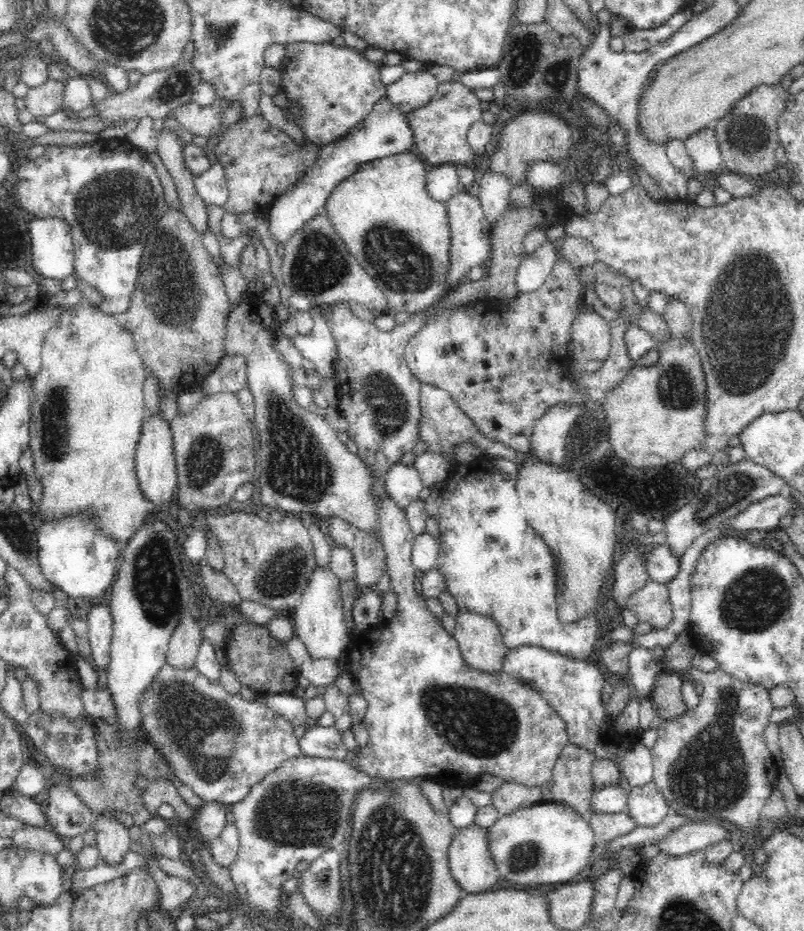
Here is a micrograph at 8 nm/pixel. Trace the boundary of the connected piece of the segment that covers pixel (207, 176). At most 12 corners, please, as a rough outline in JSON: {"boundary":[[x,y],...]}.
{"boundary":[[222,161],[195,176],[206,204],[222,207],[229,190]]}

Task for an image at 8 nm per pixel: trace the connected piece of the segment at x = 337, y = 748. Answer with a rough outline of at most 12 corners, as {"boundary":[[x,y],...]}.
{"boundary":[[310,722],[302,755],[343,761],[348,749],[334,725]]}

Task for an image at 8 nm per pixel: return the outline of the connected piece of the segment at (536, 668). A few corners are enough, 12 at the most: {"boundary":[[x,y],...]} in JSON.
{"boundary":[[539,645],[502,670],[536,689],[570,744],[613,760],[631,787],[653,781],[652,749],[614,727],[591,658]]}

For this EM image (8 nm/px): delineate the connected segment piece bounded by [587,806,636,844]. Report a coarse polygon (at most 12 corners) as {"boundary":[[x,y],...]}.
{"boundary":[[587,811],[596,844],[614,840],[636,827],[628,811]]}

